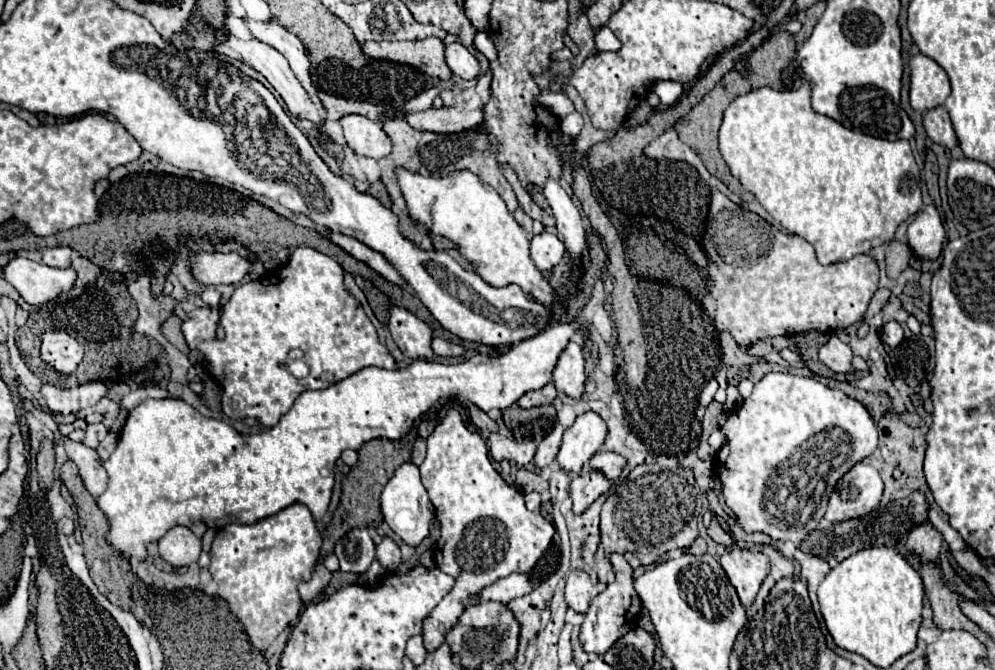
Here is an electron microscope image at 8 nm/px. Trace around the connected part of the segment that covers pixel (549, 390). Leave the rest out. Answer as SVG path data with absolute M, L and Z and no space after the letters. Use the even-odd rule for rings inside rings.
M546 384L540 390L532 390L528 394L524 394L518 404L522 408L534 408L534 406L544 406L544 404L552 404L552 400L556 398L556 388L552 384Z

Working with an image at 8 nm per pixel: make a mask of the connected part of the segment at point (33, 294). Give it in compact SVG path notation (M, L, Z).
M16 256L6 268L4 278L20 292L28 304L44 304L76 286L72 268L60 270Z

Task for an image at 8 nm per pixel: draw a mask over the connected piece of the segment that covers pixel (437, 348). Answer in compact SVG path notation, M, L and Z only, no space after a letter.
M434 338L432 340L432 350L436 356L462 356L464 354L464 348L454 344L454 342L448 342L448 340L442 340L442 338Z

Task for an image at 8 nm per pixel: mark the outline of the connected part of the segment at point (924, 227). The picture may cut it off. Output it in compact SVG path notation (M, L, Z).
M934 204L916 214L908 226L908 246L920 260L936 260L942 252L946 232Z

